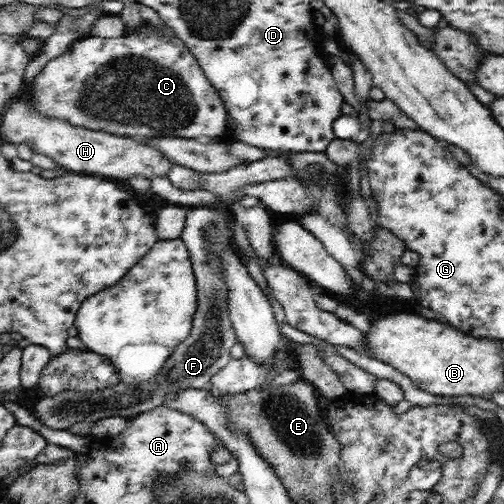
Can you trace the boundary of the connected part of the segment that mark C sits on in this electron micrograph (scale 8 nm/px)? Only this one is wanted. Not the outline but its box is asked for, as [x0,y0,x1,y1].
[29,23,230,142]

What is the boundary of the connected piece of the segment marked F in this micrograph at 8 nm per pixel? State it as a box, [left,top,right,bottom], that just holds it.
[29,207,237,431]

